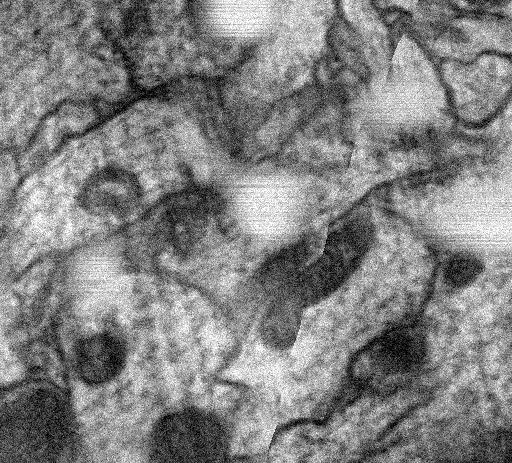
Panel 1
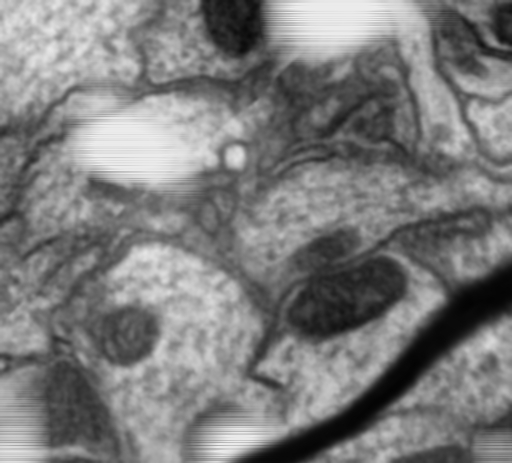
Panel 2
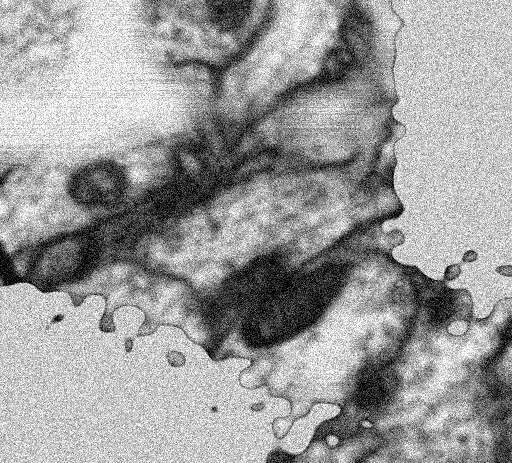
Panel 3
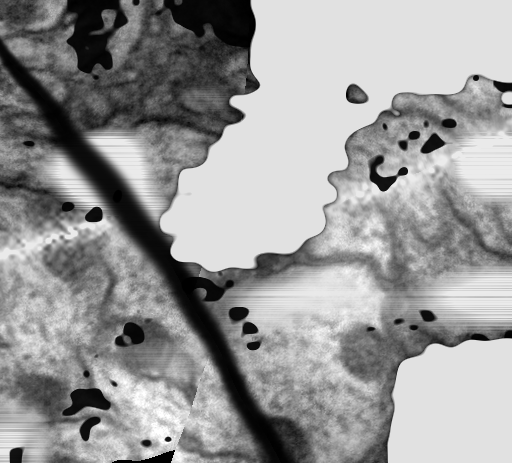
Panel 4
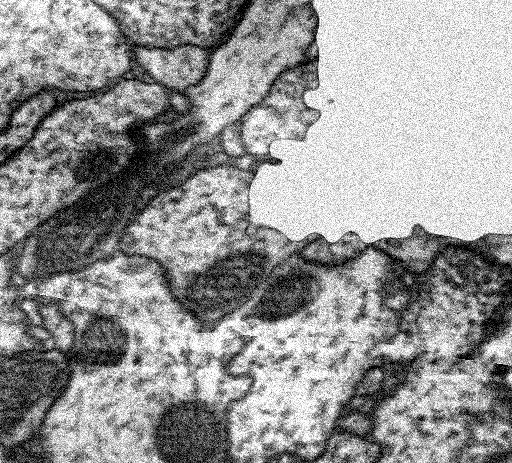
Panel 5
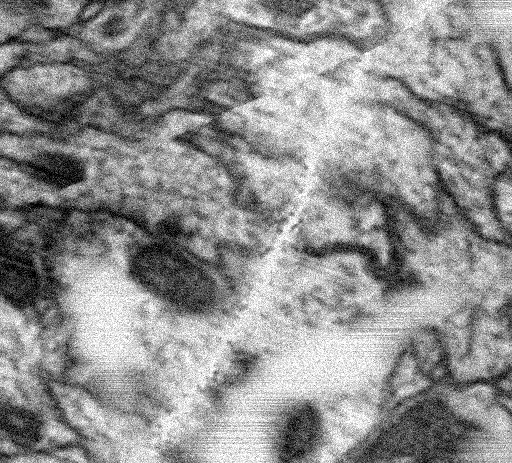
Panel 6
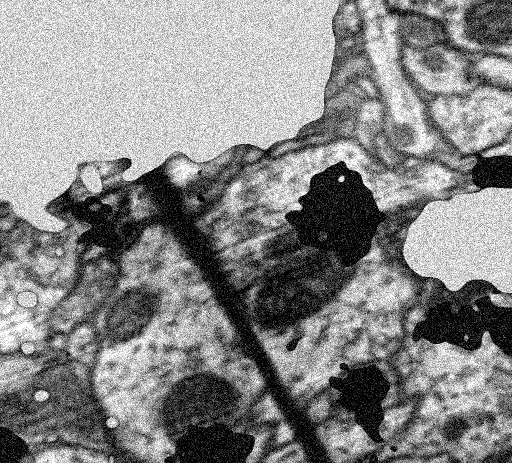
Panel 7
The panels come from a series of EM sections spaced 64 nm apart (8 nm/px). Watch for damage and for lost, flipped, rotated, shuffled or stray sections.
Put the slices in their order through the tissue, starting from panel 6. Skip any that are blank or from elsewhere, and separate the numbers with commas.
6, 4, 7, 2, 1, 3, 5

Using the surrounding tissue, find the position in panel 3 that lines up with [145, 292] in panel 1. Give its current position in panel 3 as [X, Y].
[133, 281]

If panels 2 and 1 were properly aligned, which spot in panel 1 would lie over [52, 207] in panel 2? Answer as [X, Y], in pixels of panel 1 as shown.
[49, 218]

